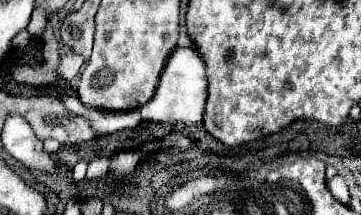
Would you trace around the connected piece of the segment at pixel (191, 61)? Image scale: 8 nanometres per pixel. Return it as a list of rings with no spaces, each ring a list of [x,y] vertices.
[[[175,48],[169,56],[157,92],[153,98],[139,108],[143,120],[151,122],[167,122],[167,124],[201,124],[203,112],[207,102],[207,78],[205,78],[205,64],[193,48]]]

